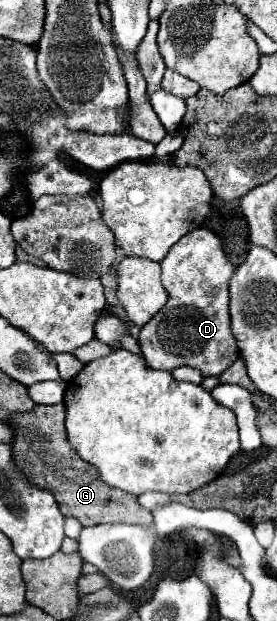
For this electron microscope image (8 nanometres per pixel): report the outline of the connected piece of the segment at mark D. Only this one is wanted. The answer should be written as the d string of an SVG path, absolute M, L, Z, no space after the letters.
M198 227L184 235L160 261L162 265L162 285L168 291L166 305L140 329L140 347L146 363L154 369L166 369L172 371L176 367L188 365L194 369L200 369L206 377L220 375L226 371L236 359L238 359L238 347L236 339L230 331L230 291L228 283L234 273L234 265L228 261L228 257L222 251L220 239L206 227Z

